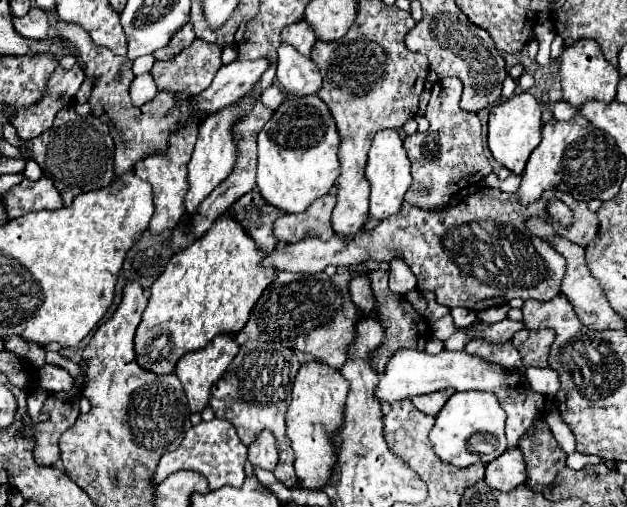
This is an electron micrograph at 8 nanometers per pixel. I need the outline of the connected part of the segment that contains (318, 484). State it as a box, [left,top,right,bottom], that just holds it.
[287,363,349,491]

